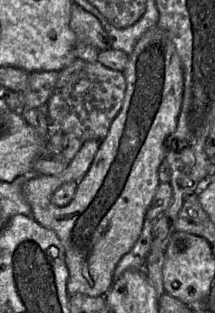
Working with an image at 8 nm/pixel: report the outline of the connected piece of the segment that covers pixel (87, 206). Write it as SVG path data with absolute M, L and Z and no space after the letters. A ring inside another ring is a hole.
M158 25L138 40L122 73L127 83L122 108L89 170L78 182L72 200L64 206L52 203L53 193L62 185L54 175L38 174L22 189L32 217L53 230L64 247L69 296L104 296L111 288L117 264L141 234L146 212L160 184L159 167L166 159L167 142L177 128L181 112L182 62L172 40Z

